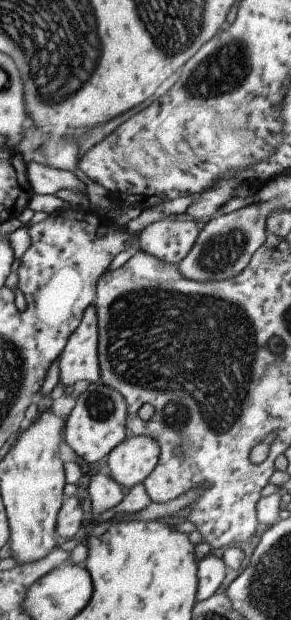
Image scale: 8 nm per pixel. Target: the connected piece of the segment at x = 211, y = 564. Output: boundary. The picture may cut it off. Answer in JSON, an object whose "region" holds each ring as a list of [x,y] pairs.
{"region":[[[211,552],[198,562],[198,570],[197,601],[203,601],[217,592],[217,588],[221,586],[227,576],[228,570],[223,562],[223,556]]]}

